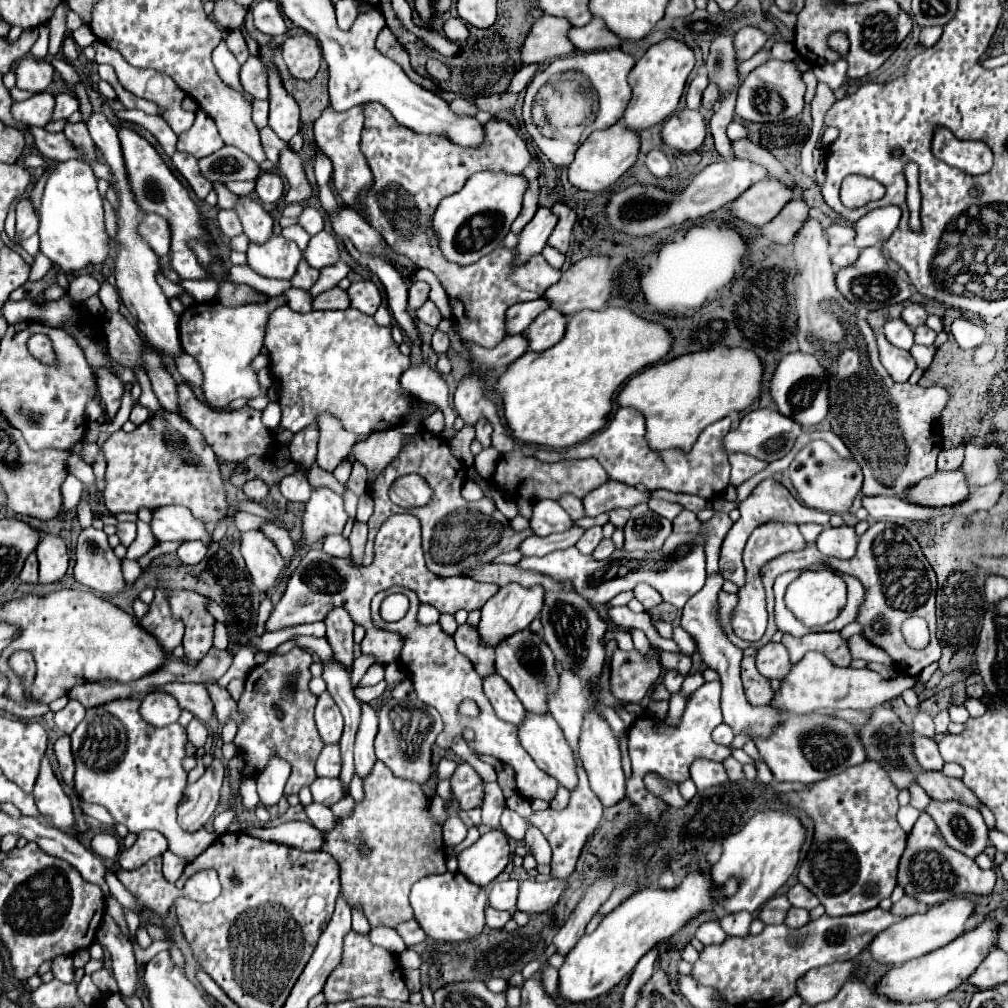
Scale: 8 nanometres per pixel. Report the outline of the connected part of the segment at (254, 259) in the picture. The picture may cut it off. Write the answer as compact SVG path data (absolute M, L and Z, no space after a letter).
M275 233L267 243L249 243L247 249L249 267L255 273L273 279L291 279L291 275L297 271L297 263L301 261L301 257L303 253L295 243Z

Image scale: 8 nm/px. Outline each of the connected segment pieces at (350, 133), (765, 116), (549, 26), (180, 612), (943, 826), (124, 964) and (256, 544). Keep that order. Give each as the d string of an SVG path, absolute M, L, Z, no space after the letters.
M365 105L353 107L349 111L331 111L331 107L327 107L321 117L315 121L315 141L317 145L325 151L325 155L331 159L333 163L333 187L335 193L341 197L341 201L345 205L353 205L359 201L359 191L367 189L369 183L373 181L369 165L359 149L359 141L361 141L361 129L363 129L363 109Z
M769 59L767 63L753 69L743 81L743 85L739 87L735 113L745 121L755 121L755 123L789 119L803 111L803 105L805 105L803 95L805 95L805 83L801 81L801 73L795 67L795 63Z
M551 15L539 17L521 45L521 63L541 65L547 59L575 53L575 47L571 45L571 41L567 41L569 27L571 25L567 23L567 19Z
M171 591L171 611L185 623L185 657L189 661L201 661L213 647L213 623L215 619L205 609L205 597L195 591Z
M931 801L927 813L937 823L949 847L975 859L989 845L989 829L979 811L961 803Z
M105 915L99 931L97 931L97 943L101 943L113 961L113 975L123 995L135 995L137 985L137 965L133 955L133 943L129 937L119 929L115 919L111 915Z
M247 531L241 535L241 553L255 587L261 593L275 587L277 579L283 575L285 561L273 541L261 531Z

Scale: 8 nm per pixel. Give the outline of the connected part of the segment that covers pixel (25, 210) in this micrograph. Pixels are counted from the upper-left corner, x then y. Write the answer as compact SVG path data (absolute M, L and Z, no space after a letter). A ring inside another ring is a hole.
M23 197L17 205L17 239L27 239L39 229L39 215L29 197Z

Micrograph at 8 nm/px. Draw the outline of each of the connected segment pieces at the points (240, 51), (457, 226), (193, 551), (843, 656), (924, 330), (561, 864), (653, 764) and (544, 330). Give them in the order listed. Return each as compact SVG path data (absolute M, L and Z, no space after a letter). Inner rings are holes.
M239 29L229 31L225 43L227 43L229 51L237 57L237 61L243 65L247 61L247 57L249 57L249 51L247 51L247 45L245 45L245 39L243 39L243 33Z
M481 171L469 177L465 187L451 197L445 197L433 215L433 231L443 257L457 265L471 265L497 249L521 211L525 189L527 179L523 175Z
M189 541L189 543L183 543L179 549L177 549L177 557L185 563L185 565L197 565L207 553L207 547L199 541Z
M809 633L799 639L791 635L783 635L781 643L787 647L793 663L799 663L799 659L803 659L807 651L823 653L837 667L847 667L851 663L847 641L839 633Z
M919 325L915 329L915 343L929 347L929 345L933 345L933 341L935 341L935 331L931 331L927 325Z
M577 765L577 767L579 767L579 785L571 793L571 801L569 801L567 809L563 809L563 811L553 811L553 809L535 811L531 815L531 819L529 819L533 825L537 825L541 829L541 833L549 841L549 845L553 849L551 875L553 877L561 877L561 879L565 879L565 877L569 877L573 873L575 863L577 863L577 857L579 857L579 853L581 853L587 837L597 829L597 825L601 821L601 815L603 815L603 805L595 797L595 793L591 791L585 771L581 769L581 765Z
M719 681L705 683L701 685L689 699L687 707L683 713L681 723L677 729L667 727L665 721L655 721L651 715L643 715L637 719L637 723L631 729L629 735L629 755L631 755L632 775L626 779L626 795L637 807L637 810L646 818L653 822L659 821L662 813L667 809L667 804L660 798L652 794L645 787L643 777L647 773L655 773L663 777L665 781L671 781L675 785L681 785L685 779L689 779L689 767L695 759L709 759L723 763L731 755L729 747L717 745L711 739L711 731L723 723L721 715L721 691L719 691Z
M547 309L537 315L537 319L523 331L527 335L527 351L545 351L559 343L565 335L567 317L555 309Z

